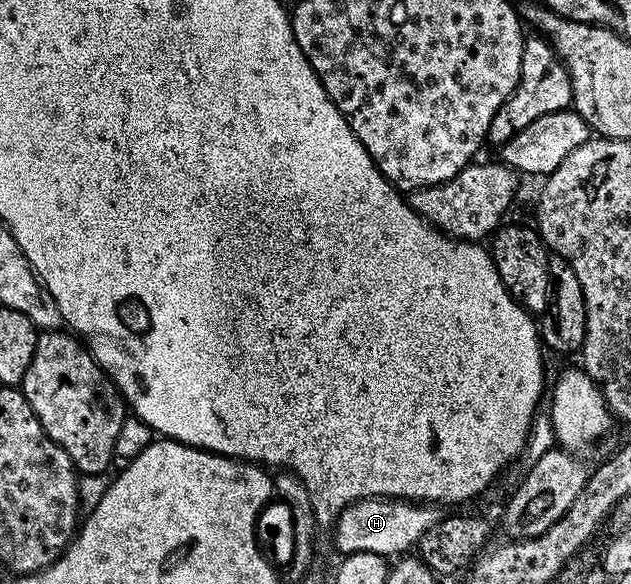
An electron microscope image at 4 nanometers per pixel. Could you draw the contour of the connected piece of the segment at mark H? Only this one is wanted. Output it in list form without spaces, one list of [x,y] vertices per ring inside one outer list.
[[[360,498],[357,502],[349,502],[344,507],[336,522],[336,531],[332,538],[341,550],[341,555],[349,554],[381,554],[383,556],[403,555],[415,547],[416,541],[426,532],[426,528],[434,528],[434,524],[442,517],[435,505],[418,502],[405,502],[398,498]]]

